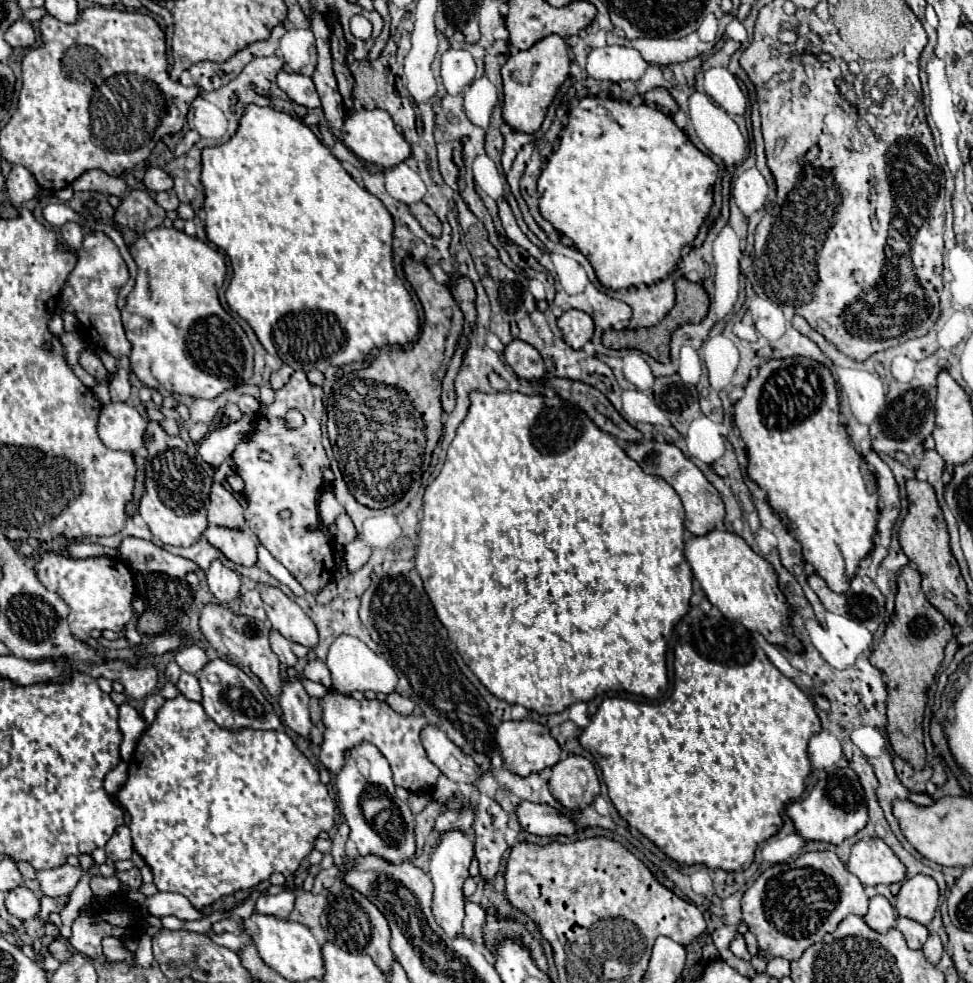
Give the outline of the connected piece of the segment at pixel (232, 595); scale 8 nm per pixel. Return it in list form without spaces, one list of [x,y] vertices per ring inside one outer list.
[[[219,561],[211,563],[209,571],[207,571],[207,583],[209,583],[209,591],[213,593],[213,597],[227,605],[231,601],[235,601],[239,597],[239,575],[227,567],[223,567]]]

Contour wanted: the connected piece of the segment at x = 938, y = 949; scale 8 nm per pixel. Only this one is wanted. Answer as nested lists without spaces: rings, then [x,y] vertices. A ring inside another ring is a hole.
[[[929,935],[927,943],[923,945],[923,955],[925,955],[927,961],[931,961],[933,965],[939,963],[939,959],[941,959],[941,955],[943,955],[943,945],[941,945],[941,941],[939,941],[937,935]]]

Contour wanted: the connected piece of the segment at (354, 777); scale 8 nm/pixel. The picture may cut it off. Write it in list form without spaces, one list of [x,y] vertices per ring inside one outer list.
[[[359,745],[347,751],[347,763],[337,775],[337,805],[351,827],[349,839],[357,845],[359,855],[375,853],[391,865],[409,861],[415,855],[415,815],[409,803],[397,799],[387,759],[373,745]]]

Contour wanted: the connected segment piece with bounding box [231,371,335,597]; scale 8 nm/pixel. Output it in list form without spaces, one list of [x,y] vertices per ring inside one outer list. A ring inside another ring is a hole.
[[[303,371],[293,373],[285,387],[275,393],[275,401],[255,423],[253,431],[239,441],[231,455],[237,467],[235,471],[245,481],[247,525],[269,553],[287,567],[301,587],[313,597],[333,579],[335,571],[333,549],[323,533],[319,517],[319,497],[325,487],[323,469],[329,467],[329,459],[321,443],[321,397],[323,389],[311,385]],[[291,409],[297,409],[305,417],[305,423],[299,429],[289,429],[285,423],[285,415]],[[283,509],[291,511],[291,519],[279,519],[279,511]]]

